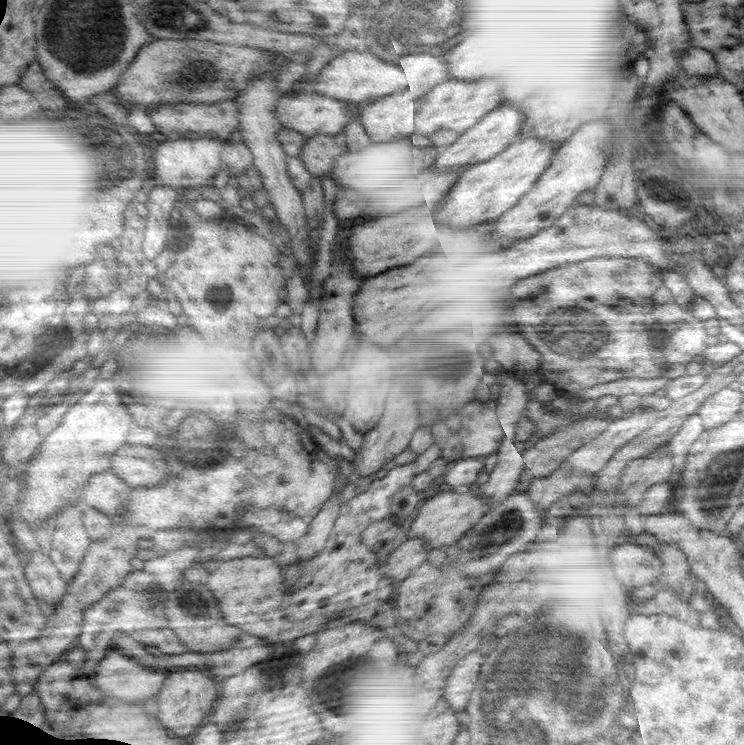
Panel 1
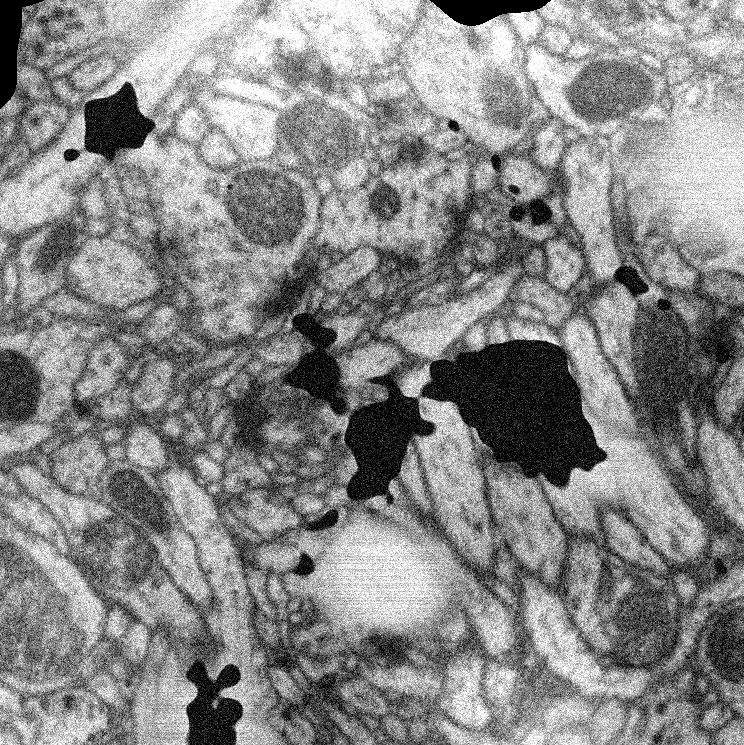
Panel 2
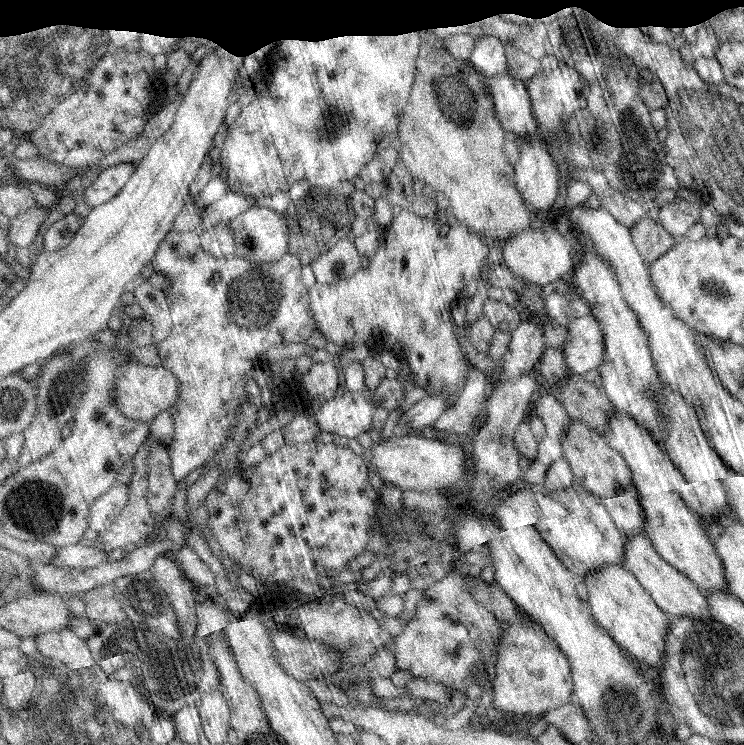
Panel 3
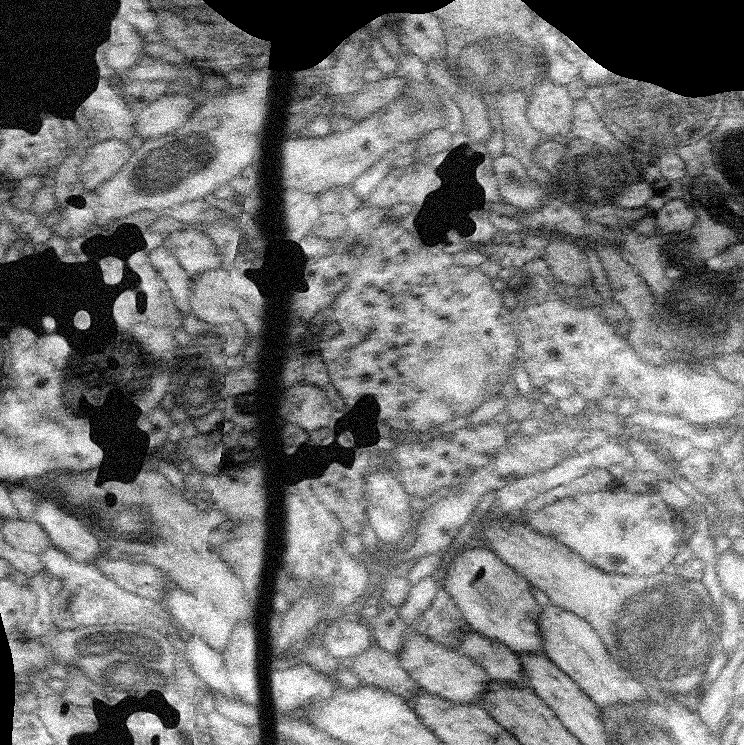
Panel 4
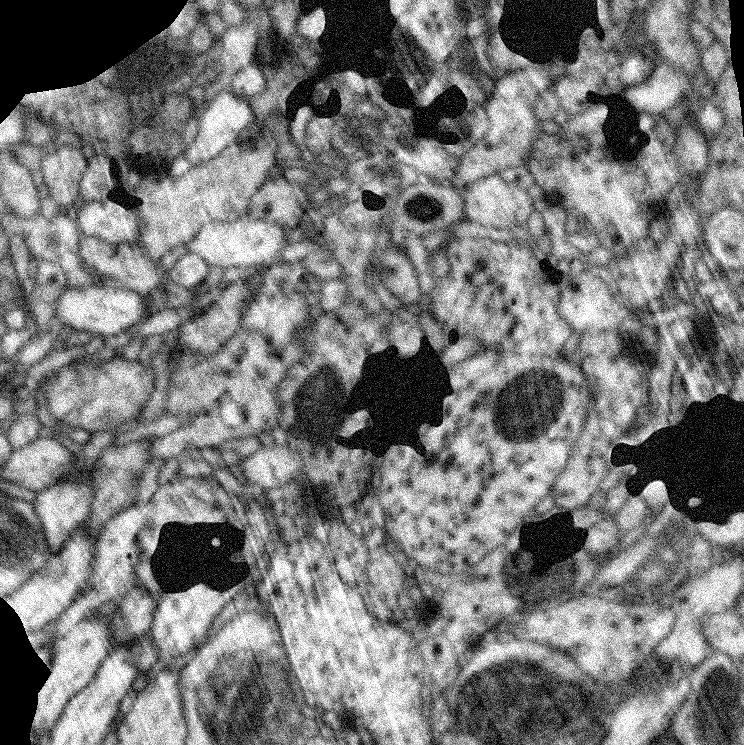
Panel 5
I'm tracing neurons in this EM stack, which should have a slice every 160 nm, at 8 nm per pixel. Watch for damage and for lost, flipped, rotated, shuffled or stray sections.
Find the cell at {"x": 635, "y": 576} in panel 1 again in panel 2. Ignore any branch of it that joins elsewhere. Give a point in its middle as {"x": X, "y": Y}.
{"x": 136, "y": 647}

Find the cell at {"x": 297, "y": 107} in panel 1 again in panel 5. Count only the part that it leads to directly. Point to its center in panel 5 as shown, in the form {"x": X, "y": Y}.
{"x": 110, "y": 312}

